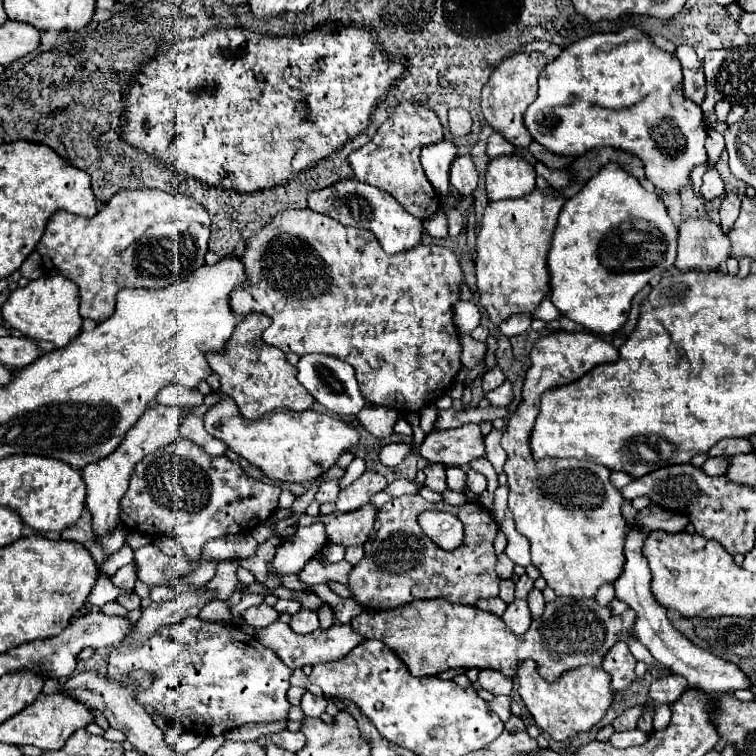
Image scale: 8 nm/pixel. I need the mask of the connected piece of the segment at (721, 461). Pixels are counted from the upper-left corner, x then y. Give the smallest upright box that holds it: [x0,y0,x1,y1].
[702,456,726,478]

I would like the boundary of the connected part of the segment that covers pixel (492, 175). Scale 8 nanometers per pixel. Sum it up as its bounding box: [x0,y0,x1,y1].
[486,156,536,202]

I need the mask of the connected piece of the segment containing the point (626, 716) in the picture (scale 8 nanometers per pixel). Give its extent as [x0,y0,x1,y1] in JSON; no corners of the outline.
[612,706,644,732]

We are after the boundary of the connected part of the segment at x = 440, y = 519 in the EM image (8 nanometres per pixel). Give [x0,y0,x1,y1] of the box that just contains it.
[418,510,464,550]

